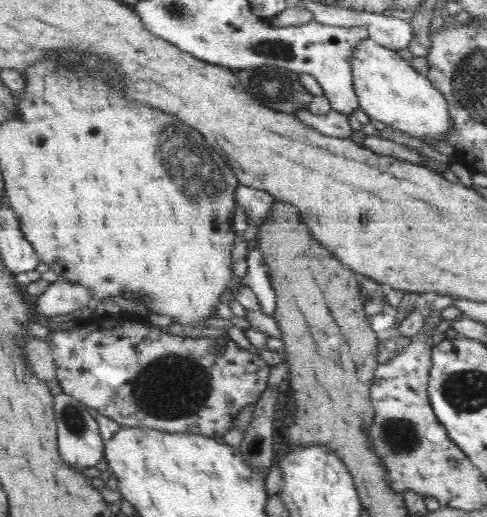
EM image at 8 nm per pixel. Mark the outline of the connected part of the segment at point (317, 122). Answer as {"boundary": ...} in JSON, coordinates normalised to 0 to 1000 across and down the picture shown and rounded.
{"boundary":[[[632,211],[606,215],[604,222],[618,236],[630,238],[643,251],[657,253],[659,259],[686,263],[692,267],[713,267],[723,259],[721,242],[713,226],[717,221],[682,213],[667,222],[647,222]]]}

